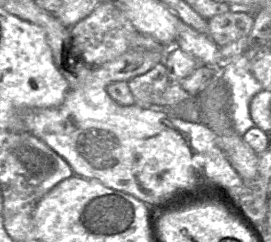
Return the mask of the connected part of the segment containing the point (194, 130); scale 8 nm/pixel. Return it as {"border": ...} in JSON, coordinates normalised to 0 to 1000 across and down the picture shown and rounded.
{"border":[[[476,202],[413,252],[339,277],[310,347],[255,372],[218,438],[85,455],[89,541],[148,574],[221,640],[277,723],[351,740],[391,773],[480,802],[542,847],[605,826],[657,781],[775,752],[823,764],[882,831],[897,744],[801,599],[797,554],[764,517],[661,492],[624,475],[601,446],[524,446],[498,430],[450,438],[395,388],[391,364],[406,343],[472,339],[491,318],[546,298],[605,244],[609,231],[590,211]]]}

